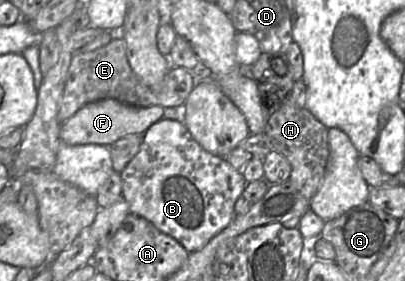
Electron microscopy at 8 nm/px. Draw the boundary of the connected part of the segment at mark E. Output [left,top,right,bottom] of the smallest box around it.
[58,33,197,124]

